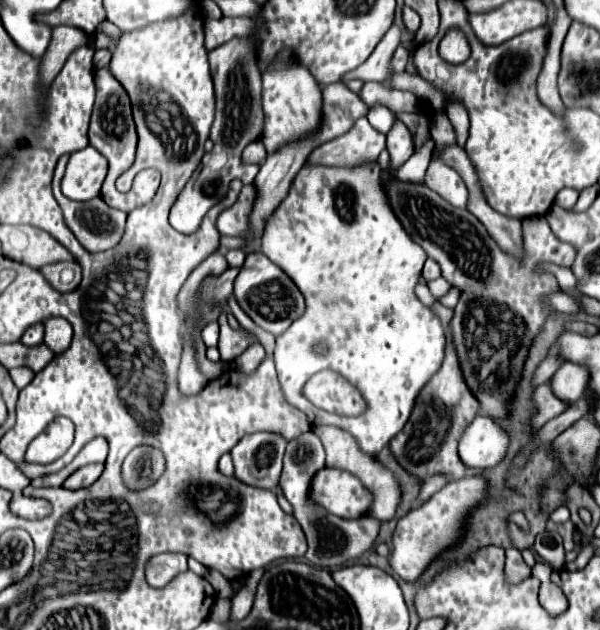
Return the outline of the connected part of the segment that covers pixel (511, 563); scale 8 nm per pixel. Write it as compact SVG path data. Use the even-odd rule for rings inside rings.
M516 547L506 549L506 579L510 583L518 583L530 575L530 567L524 563L522 553Z

